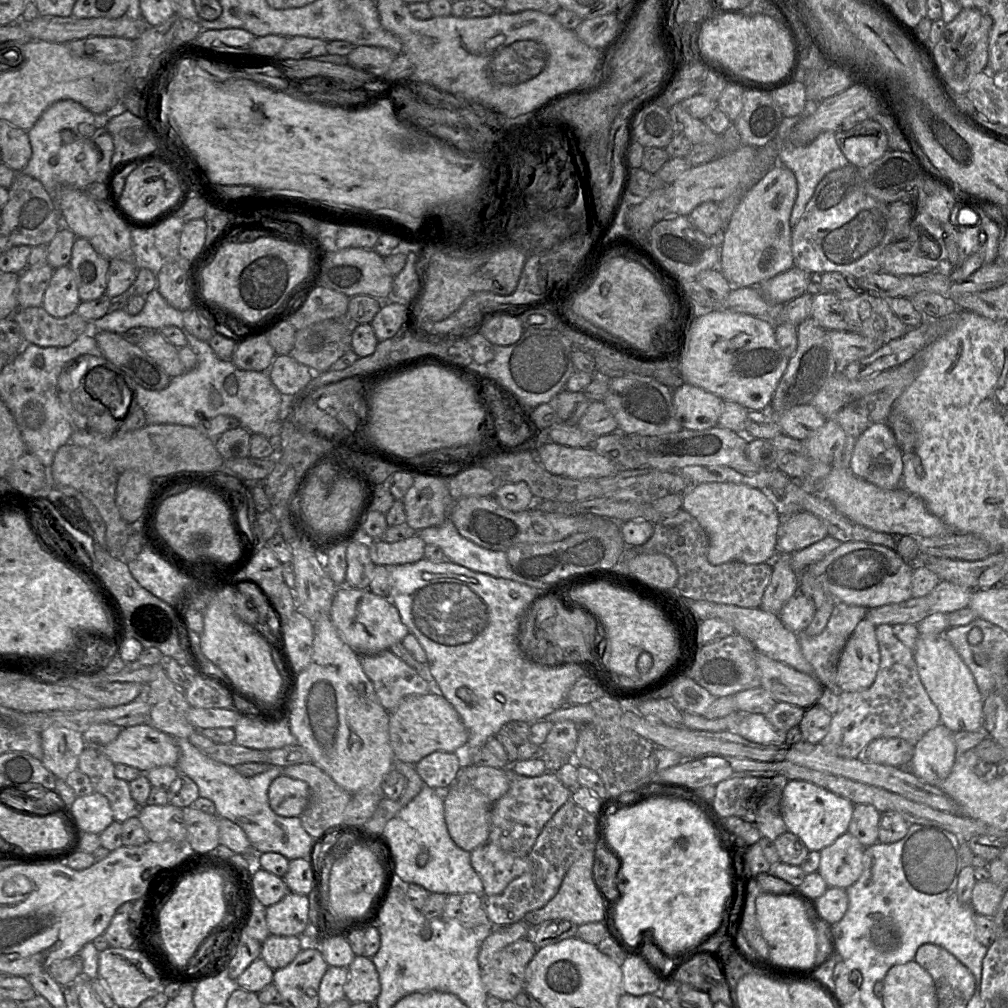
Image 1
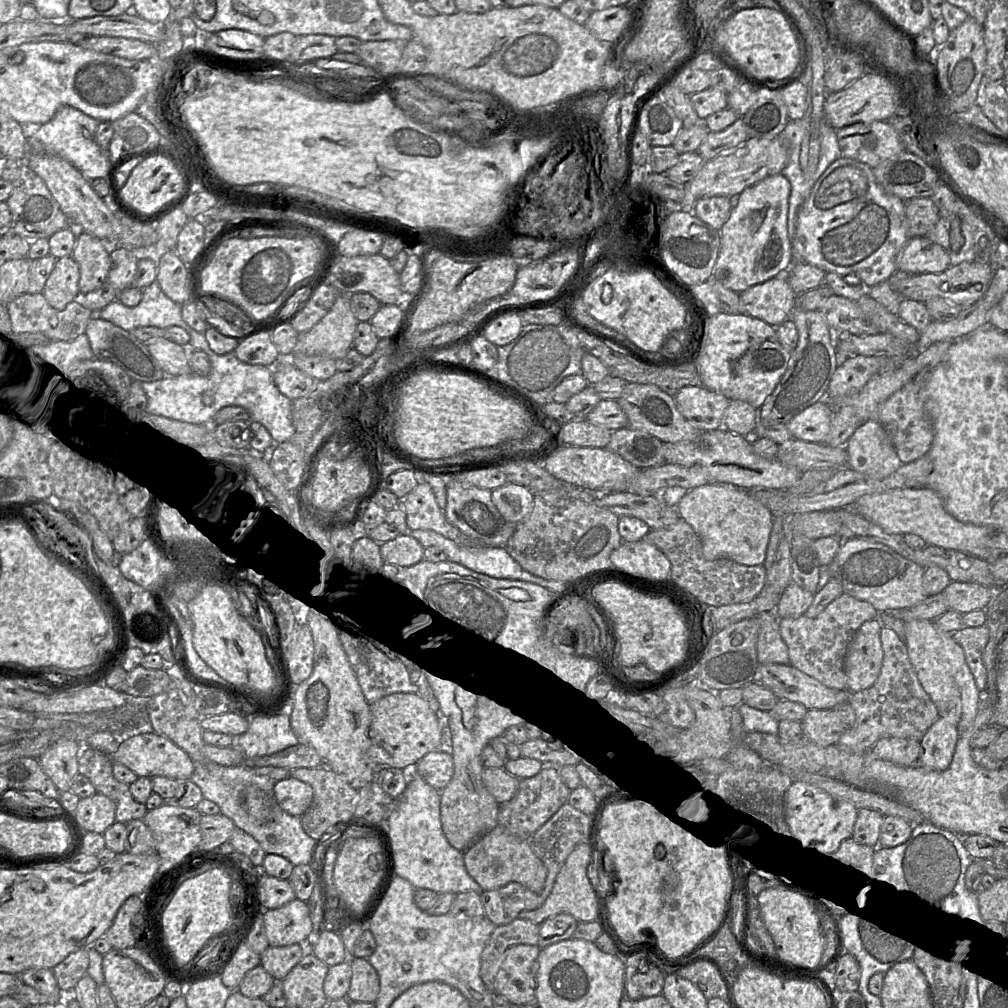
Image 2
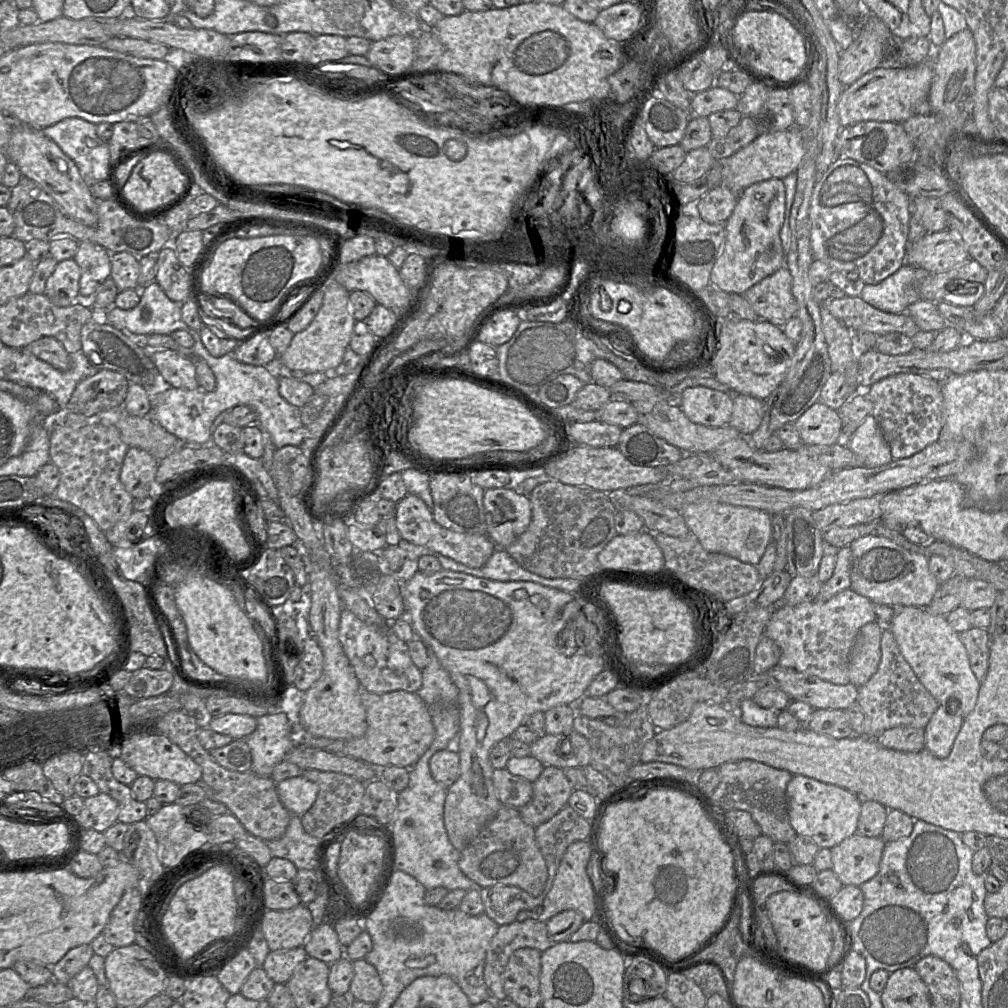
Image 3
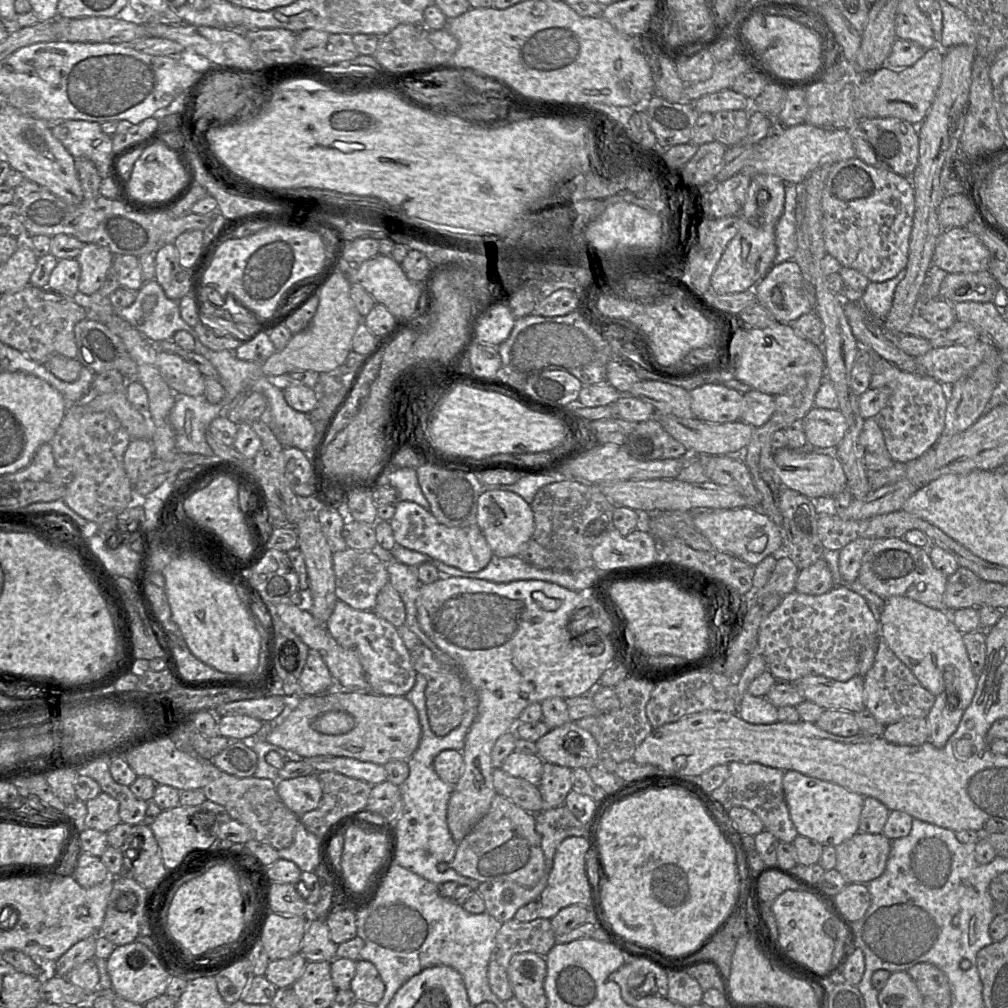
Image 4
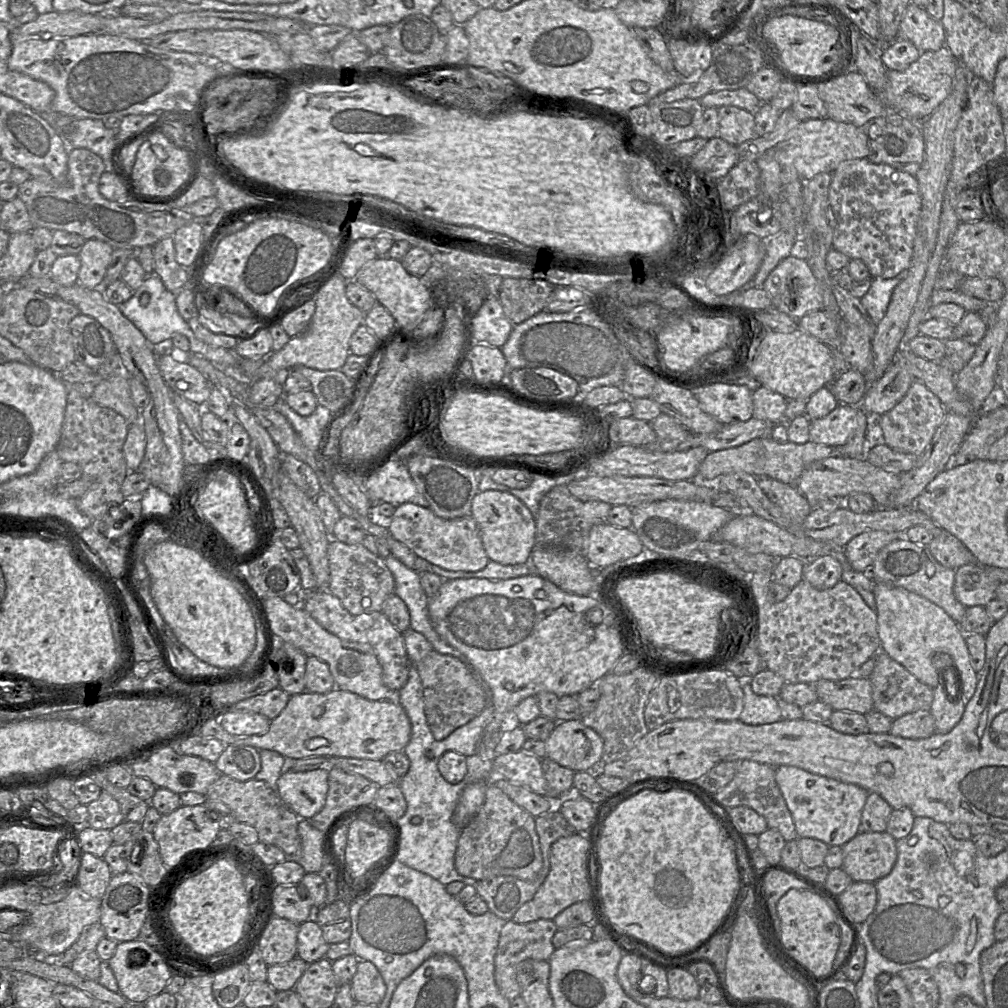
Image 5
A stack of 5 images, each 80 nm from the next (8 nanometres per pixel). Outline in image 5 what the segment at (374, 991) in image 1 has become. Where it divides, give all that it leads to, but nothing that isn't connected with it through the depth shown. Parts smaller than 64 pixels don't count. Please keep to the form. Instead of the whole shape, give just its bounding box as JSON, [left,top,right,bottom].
[350,960,386,1005]

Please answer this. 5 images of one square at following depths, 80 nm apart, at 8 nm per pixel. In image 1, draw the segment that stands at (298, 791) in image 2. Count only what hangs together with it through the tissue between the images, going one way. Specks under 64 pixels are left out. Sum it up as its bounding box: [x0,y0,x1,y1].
[268,774,310,817]

